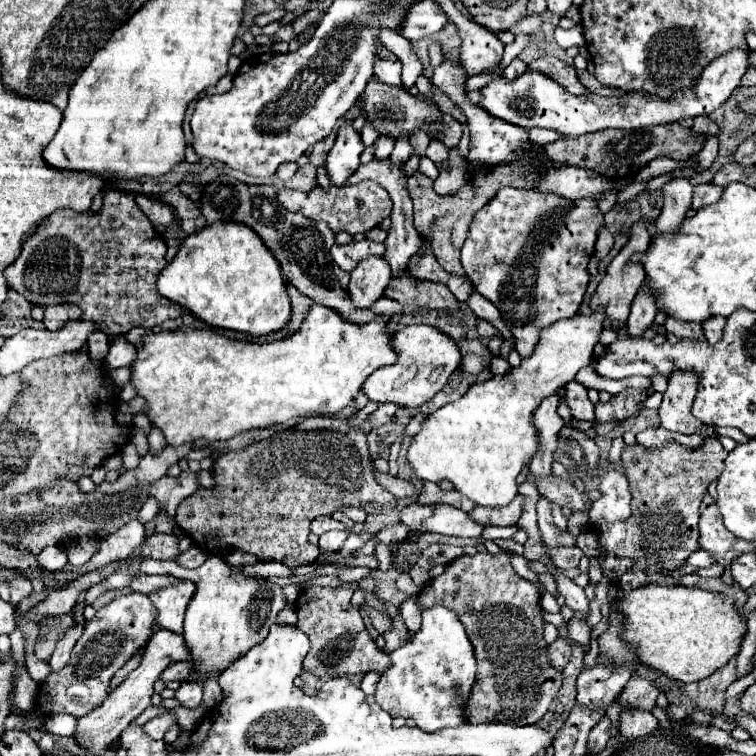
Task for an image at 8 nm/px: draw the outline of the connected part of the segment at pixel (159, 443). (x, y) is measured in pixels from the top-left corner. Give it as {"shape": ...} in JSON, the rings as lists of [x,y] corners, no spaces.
{"shape":[[[152,428],[150,430],[150,434],[148,434],[148,444],[150,444],[150,450],[152,452],[158,452],[158,450],[162,450],[164,446],[166,446],[166,440],[164,440],[164,434],[162,434],[162,430],[160,428]]]}

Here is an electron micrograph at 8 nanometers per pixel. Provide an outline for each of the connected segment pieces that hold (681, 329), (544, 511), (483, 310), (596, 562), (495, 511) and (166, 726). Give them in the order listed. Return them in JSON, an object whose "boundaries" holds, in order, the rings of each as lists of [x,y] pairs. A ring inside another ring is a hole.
{"boundaries":[[[[668,316],[664,328],[678,338],[704,338],[702,326],[698,322],[684,322],[684,320],[678,320],[674,316]]],[[[546,498],[538,500],[536,512],[538,512],[538,528],[540,528],[540,534],[542,534],[542,540],[548,548],[572,548],[572,546],[576,546],[576,536],[574,534],[560,532],[558,528],[554,528],[552,514],[550,514],[550,504],[548,504]]],[[[474,292],[474,294],[468,298],[468,304],[470,304],[470,308],[474,310],[474,314],[478,314],[478,318],[488,320],[492,326],[496,326],[496,328],[498,328],[498,332],[504,336],[504,340],[514,342],[514,336],[512,336],[512,334],[510,334],[510,330],[504,326],[504,322],[502,322],[502,316],[500,316],[498,308],[496,308],[490,300],[486,300],[486,298],[482,298],[482,294]]],[[[592,558],[592,560],[590,560],[590,572],[588,572],[588,576],[590,576],[590,584],[592,584],[592,586],[598,586],[598,584],[600,584],[600,580],[602,580],[602,576],[604,576],[600,558]]],[[[516,494],[516,498],[508,506],[496,506],[496,508],[476,506],[470,514],[478,524],[484,524],[484,526],[512,526],[518,522],[524,510],[524,504],[526,504],[526,496]]],[[[164,712],[164,714],[156,716],[156,718],[152,718],[150,722],[146,722],[146,732],[150,734],[150,738],[160,740],[160,738],[164,738],[164,734],[166,734],[166,732],[170,730],[170,726],[174,726],[174,724],[178,724],[176,718],[174,718],[172,714]]]]}

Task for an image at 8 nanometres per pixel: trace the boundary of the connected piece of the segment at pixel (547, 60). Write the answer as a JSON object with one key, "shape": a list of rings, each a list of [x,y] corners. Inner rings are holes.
{"shape":[[[544,56],[544,58],[538,58],[534,62],[528,64],[530,70],[538,70],[542,74],[546,74],[548,78],[556,80],[560,86],[564,86],[570,94],[576,94],[576,96],[584,96],[584,94],[592,94],[590,90],[586,90],[586,86],[580,84],[578,76],[576,76],[576,70],[574,66],[568,66],[566,62],[554,58],[554,56]]]}

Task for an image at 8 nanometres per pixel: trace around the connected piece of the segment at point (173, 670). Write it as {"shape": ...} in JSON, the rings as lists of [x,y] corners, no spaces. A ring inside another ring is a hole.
{"shape":[[[178,662],[174,666],[168,666],[164,672],[162,672],[162,680],[168,682],[168,680],[176,680],[176,682],[184,682],[188,680],[192,674],[192,664],[190,662]]]}

